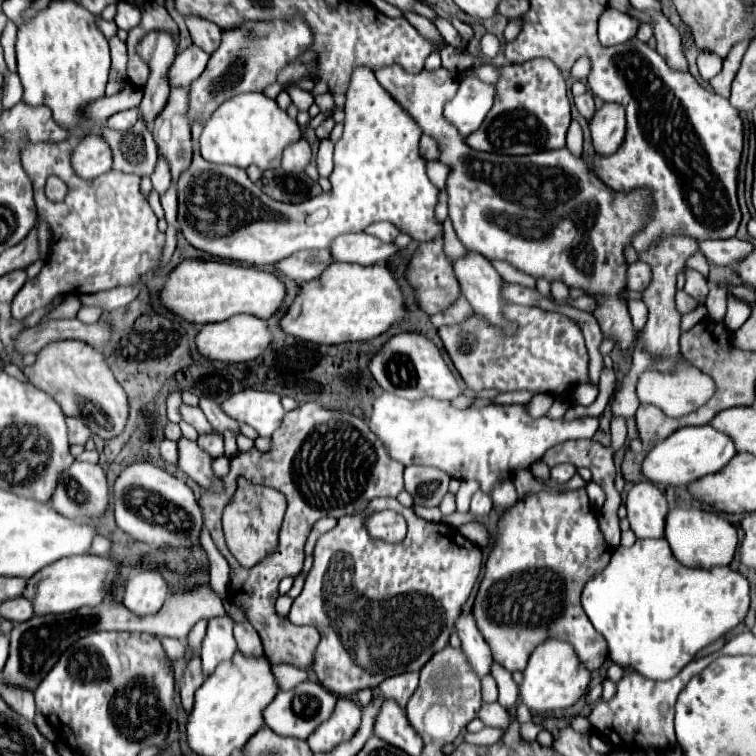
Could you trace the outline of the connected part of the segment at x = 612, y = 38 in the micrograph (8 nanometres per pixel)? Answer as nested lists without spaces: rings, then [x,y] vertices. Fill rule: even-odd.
[[[608,8],[598,20],[598,38],[602,46],[616,46],[636,36],[640,22],[624,12]]]

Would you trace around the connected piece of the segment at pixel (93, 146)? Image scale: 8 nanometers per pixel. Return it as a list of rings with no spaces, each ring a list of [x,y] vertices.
[[[90,132],[86,138],[80,138],[78,144],[72,148],[70,164],[80,178],[92,180],[112,168],[112,154],[100,134]]]

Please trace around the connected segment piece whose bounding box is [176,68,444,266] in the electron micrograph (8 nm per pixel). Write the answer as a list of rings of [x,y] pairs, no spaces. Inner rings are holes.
[[[356,68],[352,74],[350,88],[346,92],[346,120],[344,134],[334,146],[334,172],[330,176],[332,190],[300,204],[284,204],[268,198],[254,182],[248,180],[246,172],[236,166],[222,166],[206,162],[198,146],[190,166],[178,178],[178,226],[184,238],[198,250],[232,262],[248,266],[276,264],[280,258],[288,258],[300,250],[328,248],[332,238],[350,232],[362,232],[368,224],[378,220],[392,222],[400,232],[408,234],[416,242],[432,242],[444,234],[442,224],[436,220],[436,186],[426,176],[426,162],[418,152],[420,128],[414,124],[410,114],[378,84],[376,76],[368,68]]]

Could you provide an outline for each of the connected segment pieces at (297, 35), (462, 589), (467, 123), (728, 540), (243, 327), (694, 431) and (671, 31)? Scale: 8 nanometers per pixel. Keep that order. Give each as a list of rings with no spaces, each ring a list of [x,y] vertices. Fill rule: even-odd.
[[[298,16],[272,22],[244,22],[234,30],[222,32],[222,42],[210,56],[206,70],[188,86],[188,122],[194,124],[200,120],[206,124],[212,112],[228,98],[242,92],[262,92],[268,84],[276,82],[276,72],[306,52],[310,44],[312,30]]]
[[[374,498],[362,514],[342,516],[336,528],[318,540],[314,548],[314,566],[308,572],[302,594],[294,600],[288,614],[290,622],[316,626],[322,636],[314,658],[314,672],[320,684],[338,696],[350,696],[362,688],[376,688],[384,678],[422,670],[432,654],[448,644],[454,620],[462,612],[462,604],[468,600],[472,586],[476,584],[480,564],[482,552],[468,538],[452,528],[446,528],[442,522],[432,524],[422,520],[412,508],[404,508],[396,498]],[[380,510],[394,510],[406,518],[408,534],[402,542],[390,544],[368,534],[366,518]]]
[[[466,74],[464,80],[460,80],[460,88],[456,96],[446,102],[444,116],[460,130],[460,134],[466,138],[478,126],[482,124],[484,116],[492,108],[496,96],[496,88],[490,84],[482,84],[474,76]]]
[[[672,508],[666,518],[666,540],[674,552],[674,558],[688,568],[710,570],[714,566],[730,566],[738,548],[738,532],[716,512],[700,508]]]
[[[238,314],[232,316],[224,322],[214,322],[214,324],[204,324],[200,326],[196,334],[196,350],[204,358],[210,360],[220,360],[220,362],[248,362],[254,360],[262,354],[262,350],[270,344],[272,336],[266,328],[266,322],[250,316],[250,314]]]
[[[710,424],[706,426],[688,426],[676,430],[672,436],[668,436],[664,442],[658,442],[642,460],[642,474],[652,484],[666,484],[666,486],[684,486],[690,484],[706,474],[714,474],[722,470],[730,458],[736,454],[734,442],[714,430]]]
[[[648,12],[654,18],[654,38],[658,40],[658,54],[668,62],[668,66],[672,66],[672,70],[680,70],[680,72],[688,72],[688,62],[682,50],[682,40],[678,30],[666,20],[664,14],[656,14],[656,12]]]

